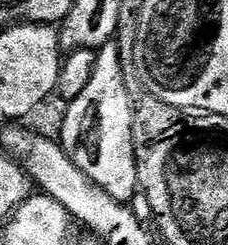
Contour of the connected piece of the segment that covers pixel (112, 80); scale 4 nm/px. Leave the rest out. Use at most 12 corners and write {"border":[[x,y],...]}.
{"border":[[115,42],[57,136],[113,198],[139,188],[135,106]]}

